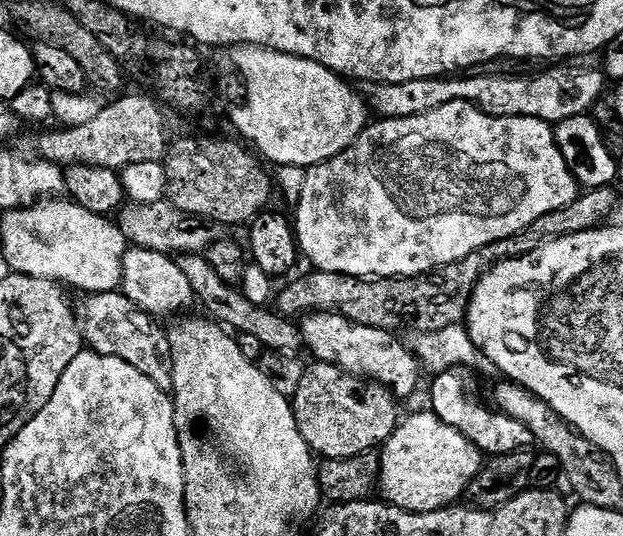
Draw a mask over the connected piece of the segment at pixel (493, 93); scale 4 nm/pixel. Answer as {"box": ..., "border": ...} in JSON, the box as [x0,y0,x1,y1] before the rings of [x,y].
{"box":[365,69,605,124],"border":[[[602,69],[596,70],[555,70],[552,74],[535,74],[532,78],[506,78],[503,74],[479,74],[476,78],[471,76],[447,76],[442,78],[422,78],[421,80],[409,80],[401,84],[389,84],[380,82],[366,91],[365,101],[372,111],[375,110],[380,119],[384,118],[418,118],[425,112],[433,112],[433,108],[441,108],[450,102],[472,102],[486,114],[512,118],[536,118],[542,122],[558,124],[569,120],[578,114],[588,113],[591,105],[603,94],[603,82],[605,74]]]}

